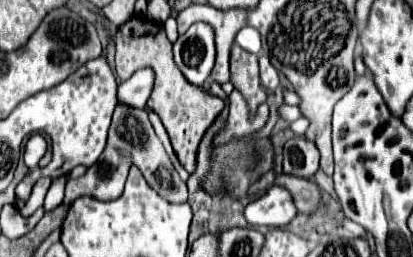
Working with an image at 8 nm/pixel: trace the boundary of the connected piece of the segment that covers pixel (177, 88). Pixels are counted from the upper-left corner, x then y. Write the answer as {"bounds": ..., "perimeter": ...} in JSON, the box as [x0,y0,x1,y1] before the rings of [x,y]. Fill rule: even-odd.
{"bounds":[116,16,224,174],"perimeter":[[[134,16],[124,26],[120,26],[116,34],[116,74],[124,82],[140,68],[152,68],[156,76],[154,78],[156,86],[152,86],[152,94],[146,106],[152,108],[162,118],[162,124],[168,130],[178,160],[190,174],[194,174],[198,144],[204,138],[206,130],[216,120],[216,116],[224,110],[224,102],[220,102],[220,98],[212,94],[202,92],[202,88],[188,84],[188,80],[184,80],[182,72],[176,70],[176,64],[172,60],[172,44],[168,42],[164,28],[160,24],[152,24],[146,18]]]}

